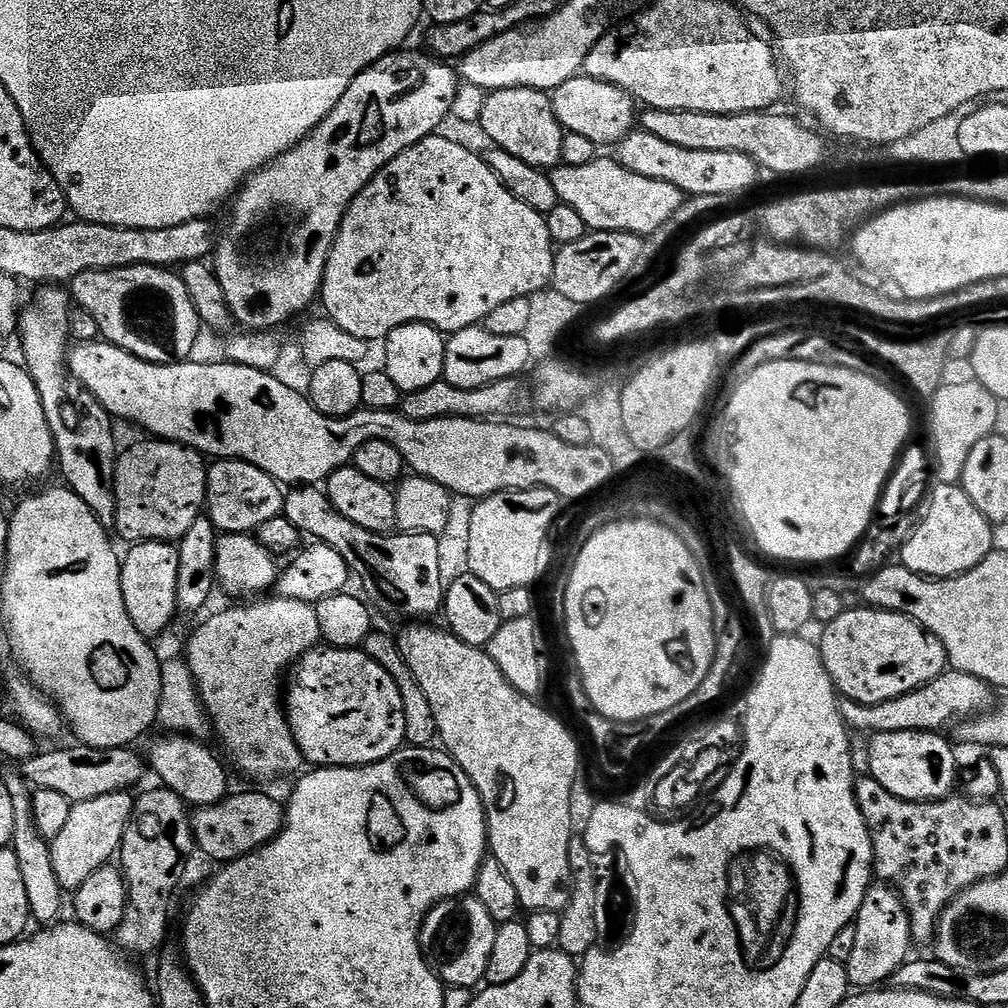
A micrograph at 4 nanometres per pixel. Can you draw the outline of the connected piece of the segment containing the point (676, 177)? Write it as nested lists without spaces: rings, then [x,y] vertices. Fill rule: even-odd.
[[[633,130],[620,139],[614,152],[616,163],[626,170],[642,174],[642,178],[670,182],[670,186],[678,186],[678,190],[688,198],[732,196],[735,192],[744,192],[756,184],[758,166],[746,158],[746,154],[734,154],[734,150],[686,150],[682,146],[662,142],[662,138],[654,138],[654,134],[649,132]]]

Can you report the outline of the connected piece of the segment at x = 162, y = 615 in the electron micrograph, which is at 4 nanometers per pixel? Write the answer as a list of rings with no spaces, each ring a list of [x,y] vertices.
[[[143,540],[140,544],[131,545],[127,549],[128,553],[123,553],[120,562],[120,585],[122,586],[122,598],[126,602],[126,614],[130,614],[130,622],[145,638],[152,638],[159,632],[164,632],[168,628],[168,623],[178,614],[176,603],[176,587],[178,586],[178,554],[179,547],[175,543],[163,540]]]

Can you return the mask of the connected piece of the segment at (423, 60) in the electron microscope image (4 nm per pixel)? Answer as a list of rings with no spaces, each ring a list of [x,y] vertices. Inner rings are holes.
[[[397,50],[389,52],[383,56],[378,62],[371,64],[366,70],[362,70],[362,74],[358,74],[358,78],[354,78],[354,82],[350,82],[350,86],[346,90],[346,94],[342,94],[342,98],[334,106],[334,110],[330,110],[330,114],[324,121],[315,128],[299,144],[293,146],[289,152],[283,152],[277,160],[271,160],[264,168],[258,169],[252,173],[243,184],[240,185],[235,193],[232,204],[232,217],[228,220],[228,229],[224,232],[224,237],[219,237],[218,243],[214,248],[214,267],[216,270],[216,278],[222,286],[222,294],[224,301],[228,304],[228,309],[232,311],[232,319],[237,325],[241,324],[241,329],[247,330],[252,334],[268,334],[272,328],[280,328],[287,320],[292,320],[295,316],[300,316],[313,303],[317,303],[320,295],[320,287],[322,286],[322,278],[328,255],[334,242],[336,234],[340,229],[342,218],[346,214],[346,210],[354,202],[356,195],[368,185],[386,165],[394,159],[398,154],[402,154],[410,146],[414,146],[418,142],[422,142],[426,137],[433,135],[437,131],[436,128],[445,119],[449,119],[452,103],[454,102],[454,94],[458,87],[458,72],[451,63],[436,59],[435,56],[427,51],[421,52],[404,52],[405,50]]]

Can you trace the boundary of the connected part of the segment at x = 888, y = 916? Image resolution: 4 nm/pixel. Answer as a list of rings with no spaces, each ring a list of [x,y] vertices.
[[[876,882],[869,887],[862,898],[862,906],[858,910],[854,930],[854,951],[848,959],[848,977],[856,990],[876,990],[883,980],[891,981],[896,971],[909,959],[911,948],[914,948],[908,912],[904,903],[889,885]]]

